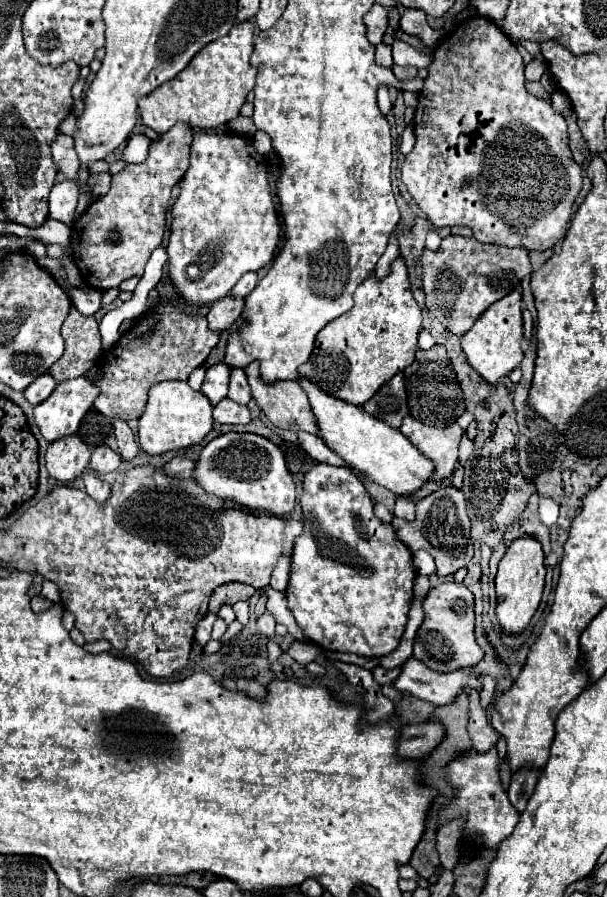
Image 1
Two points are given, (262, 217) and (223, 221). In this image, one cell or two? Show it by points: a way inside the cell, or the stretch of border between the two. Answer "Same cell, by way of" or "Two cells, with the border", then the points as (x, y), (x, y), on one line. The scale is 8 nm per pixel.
Same cell, by way of (245, 226)

